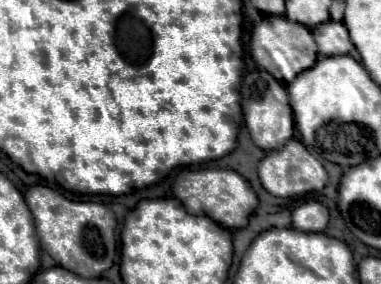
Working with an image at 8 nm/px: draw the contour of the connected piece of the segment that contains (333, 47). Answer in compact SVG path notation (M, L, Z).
M330 20L326 24L318 24L318 28L312 28L312 34L318 44L318 50L324 56L340 56L354 52L354 44L342 22Z

